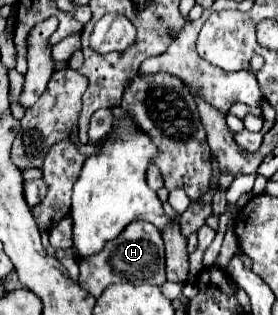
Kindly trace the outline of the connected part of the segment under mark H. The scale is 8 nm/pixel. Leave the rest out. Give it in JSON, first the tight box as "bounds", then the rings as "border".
{"bounds":[79,221,165,297],"border":[[[149,221],[129,223],[121,235],[107,241],[99,253],[81,257],[79,261],[79,285],[93,297],[99,297],[111,283],[131,283],[131,285],[163,285],[165,279],[165,245],[161,231]]]}

